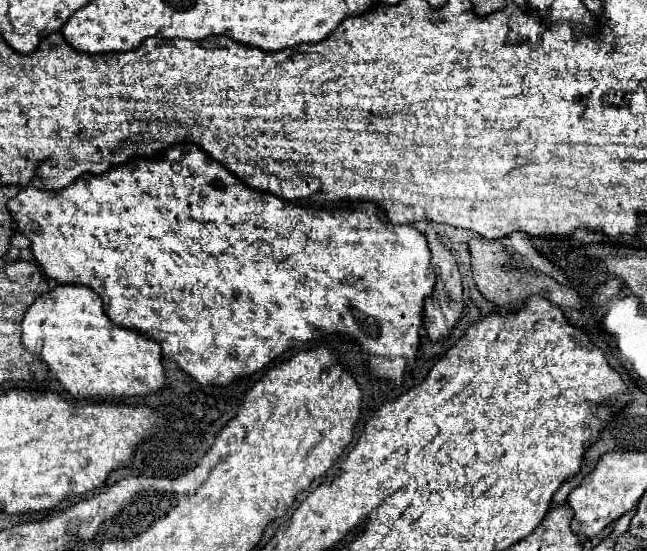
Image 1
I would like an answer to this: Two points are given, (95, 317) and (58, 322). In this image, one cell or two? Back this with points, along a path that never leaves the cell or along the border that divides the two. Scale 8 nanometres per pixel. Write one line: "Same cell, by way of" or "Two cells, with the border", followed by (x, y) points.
Same cell, by way of (76, 315)

